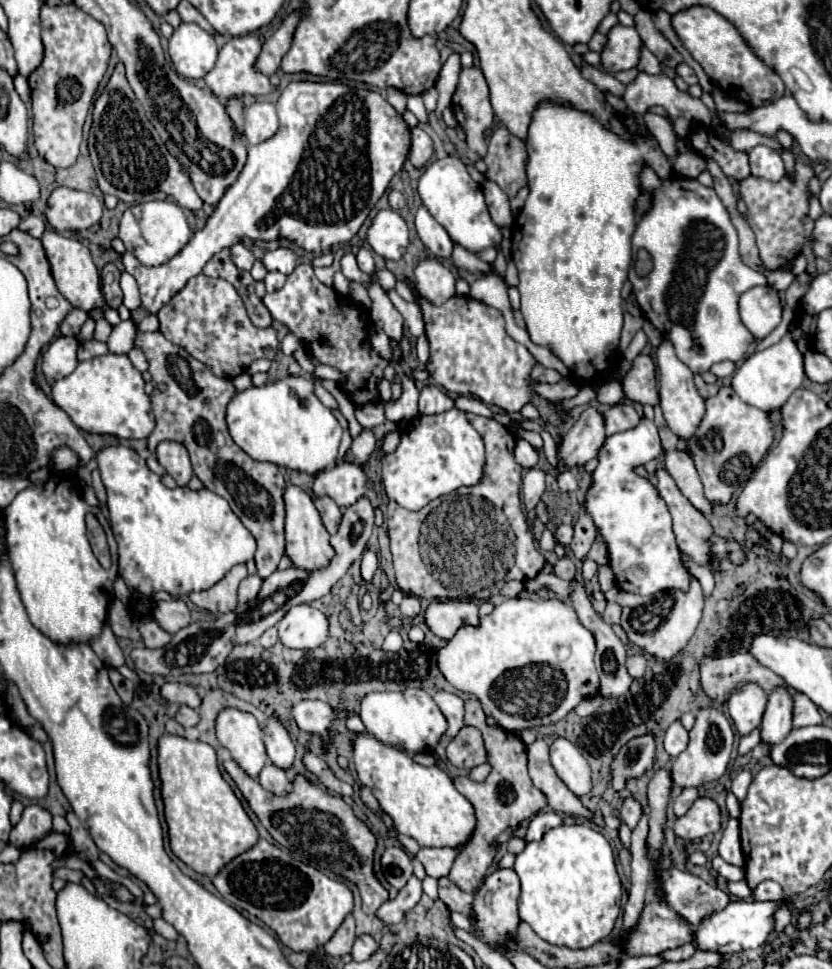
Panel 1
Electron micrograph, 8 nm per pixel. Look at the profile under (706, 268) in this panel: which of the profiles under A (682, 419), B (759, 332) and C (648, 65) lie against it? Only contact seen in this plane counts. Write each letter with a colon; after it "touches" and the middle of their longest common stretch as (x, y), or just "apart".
A: touches (679, 357)
B: touches (739, 314)
C: apart

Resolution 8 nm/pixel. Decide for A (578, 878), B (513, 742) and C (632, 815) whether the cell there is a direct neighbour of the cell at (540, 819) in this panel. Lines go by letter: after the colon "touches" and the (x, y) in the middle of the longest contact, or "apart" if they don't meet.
A: touches (544, 833)
B: touches (535, 814)
C: apart

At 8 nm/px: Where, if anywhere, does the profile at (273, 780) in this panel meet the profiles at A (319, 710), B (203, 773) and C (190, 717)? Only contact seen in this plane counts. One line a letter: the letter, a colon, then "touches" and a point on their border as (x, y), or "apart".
A: apart
B: apart
C: apart

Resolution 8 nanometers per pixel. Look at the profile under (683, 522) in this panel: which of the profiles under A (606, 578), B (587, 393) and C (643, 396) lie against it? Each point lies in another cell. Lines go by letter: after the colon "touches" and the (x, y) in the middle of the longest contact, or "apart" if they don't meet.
A: apart
B: apart
C: apart

